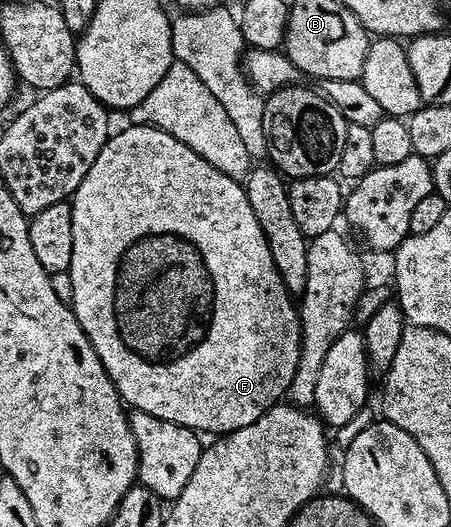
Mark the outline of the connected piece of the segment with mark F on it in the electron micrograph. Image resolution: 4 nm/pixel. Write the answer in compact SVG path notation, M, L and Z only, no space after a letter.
M126 125L123 131L115 130L107 139L104 149L100 149L100 157L92 161L88 177L80 181L70 208L72 261L69 272L72 277L74 315L80 321L88 341L92 341L92 349L96 349L96 357L100 357L108 377L112 377L123 404L152 417L191 427L196 432L211 431L211 436L221 437L227 431L252 425L252 421L256 421L287 394L301 349L299 308L284 281L280 281L280 273L276 269L276 261L272 261L268 241L264 233L260 233L256 213L252 213L246 188L239 180L228 177L220 173L220 169L208 165L208 161L204 161L200 153L188 149L184 141L176 141L172 133L162 131L159 127Z

